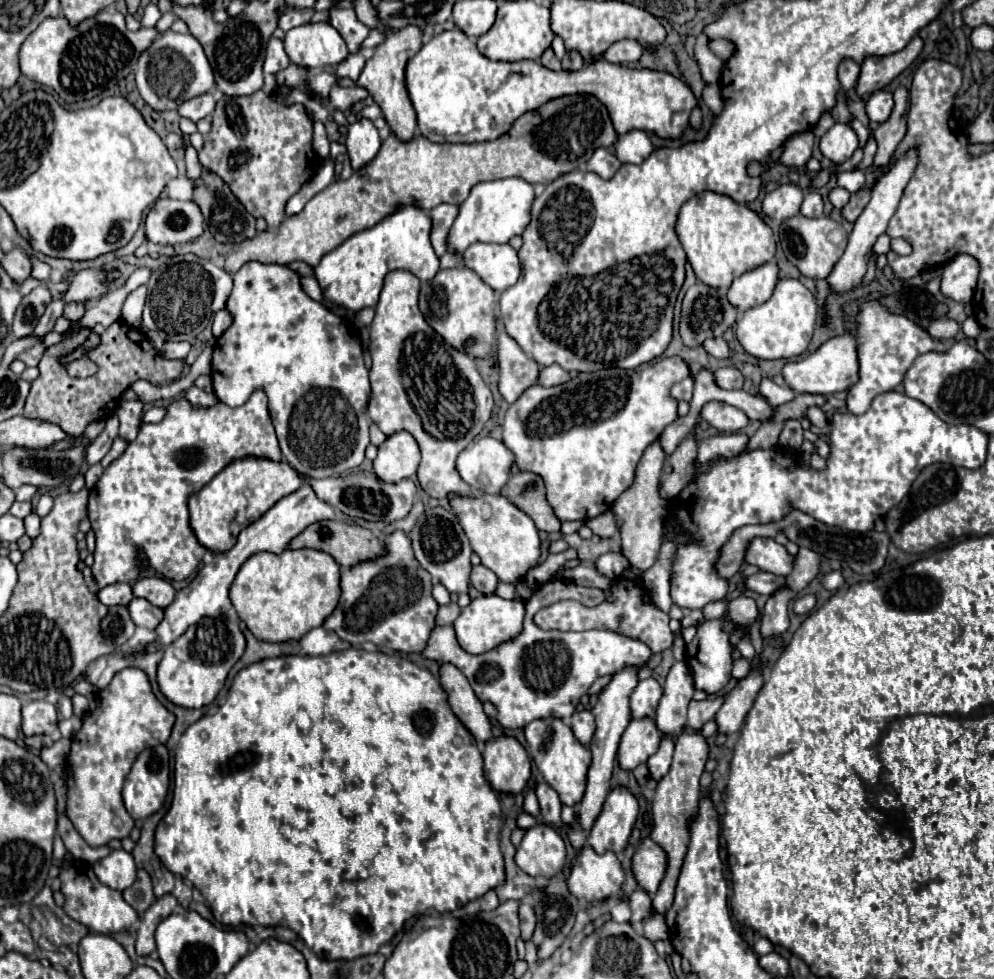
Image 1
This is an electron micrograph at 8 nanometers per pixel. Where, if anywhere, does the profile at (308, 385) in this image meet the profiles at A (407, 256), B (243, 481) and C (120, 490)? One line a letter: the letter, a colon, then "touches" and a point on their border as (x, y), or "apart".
A: touches (326, 305)
B: touches (293, 467)
C: touches (268, 412)

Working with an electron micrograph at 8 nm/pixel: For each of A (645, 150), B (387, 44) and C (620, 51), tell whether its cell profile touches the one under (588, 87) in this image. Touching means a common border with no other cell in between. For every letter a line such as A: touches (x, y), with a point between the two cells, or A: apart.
A: touches (634, 129)
B: touches (407, 88)
C: touches (612, 61)

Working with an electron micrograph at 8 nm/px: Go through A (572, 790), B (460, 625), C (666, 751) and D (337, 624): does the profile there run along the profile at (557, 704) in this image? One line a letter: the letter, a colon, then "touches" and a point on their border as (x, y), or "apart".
A: touches (546, 717)
B: touches (492, 647)
C: apart
D: touches (427, 640)

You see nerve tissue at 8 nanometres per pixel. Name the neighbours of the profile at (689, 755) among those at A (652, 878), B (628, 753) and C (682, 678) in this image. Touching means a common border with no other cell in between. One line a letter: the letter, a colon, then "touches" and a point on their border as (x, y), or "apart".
A: touches (666, 860)
B: apart
C: touches (680, 731)

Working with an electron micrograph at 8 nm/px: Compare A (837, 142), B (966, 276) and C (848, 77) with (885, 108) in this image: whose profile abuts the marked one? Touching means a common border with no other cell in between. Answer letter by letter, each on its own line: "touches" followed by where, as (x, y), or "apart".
A: apart
B: apart
C: apart

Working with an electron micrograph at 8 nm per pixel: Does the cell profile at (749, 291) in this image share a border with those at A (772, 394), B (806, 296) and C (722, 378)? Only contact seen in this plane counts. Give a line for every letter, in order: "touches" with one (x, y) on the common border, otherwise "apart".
A: apart
B: touches (764, 301)
C: apart

